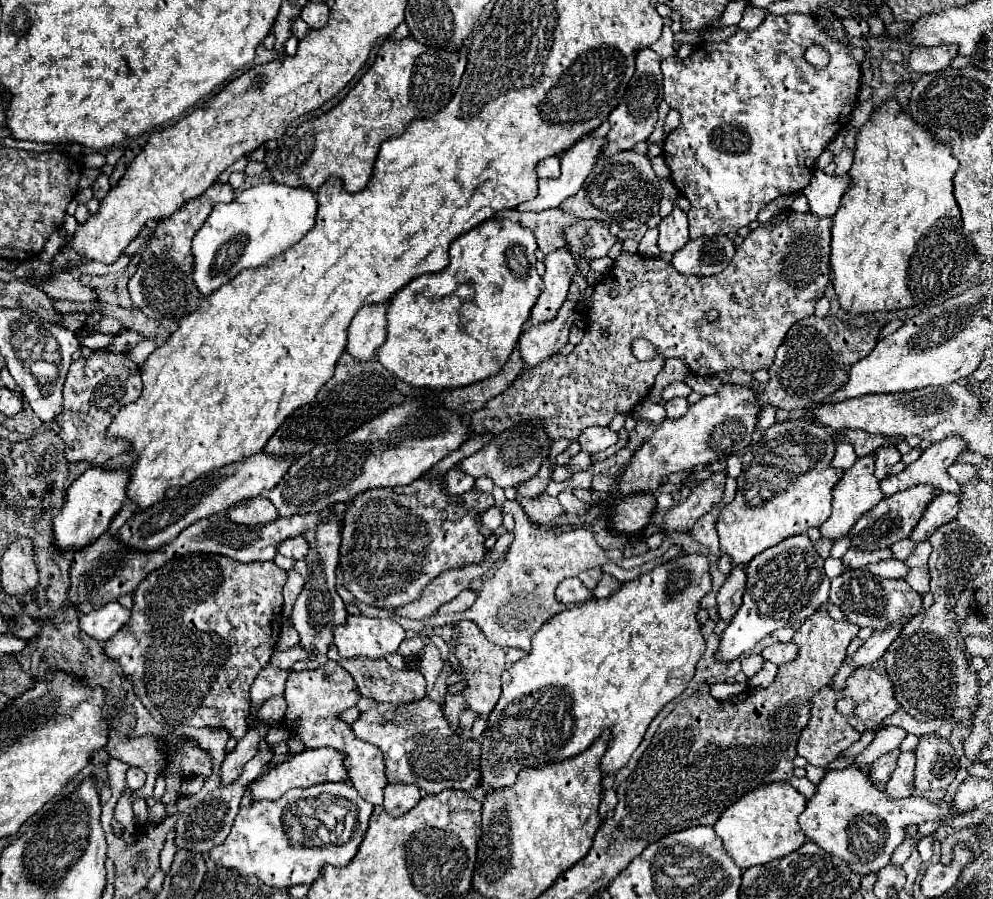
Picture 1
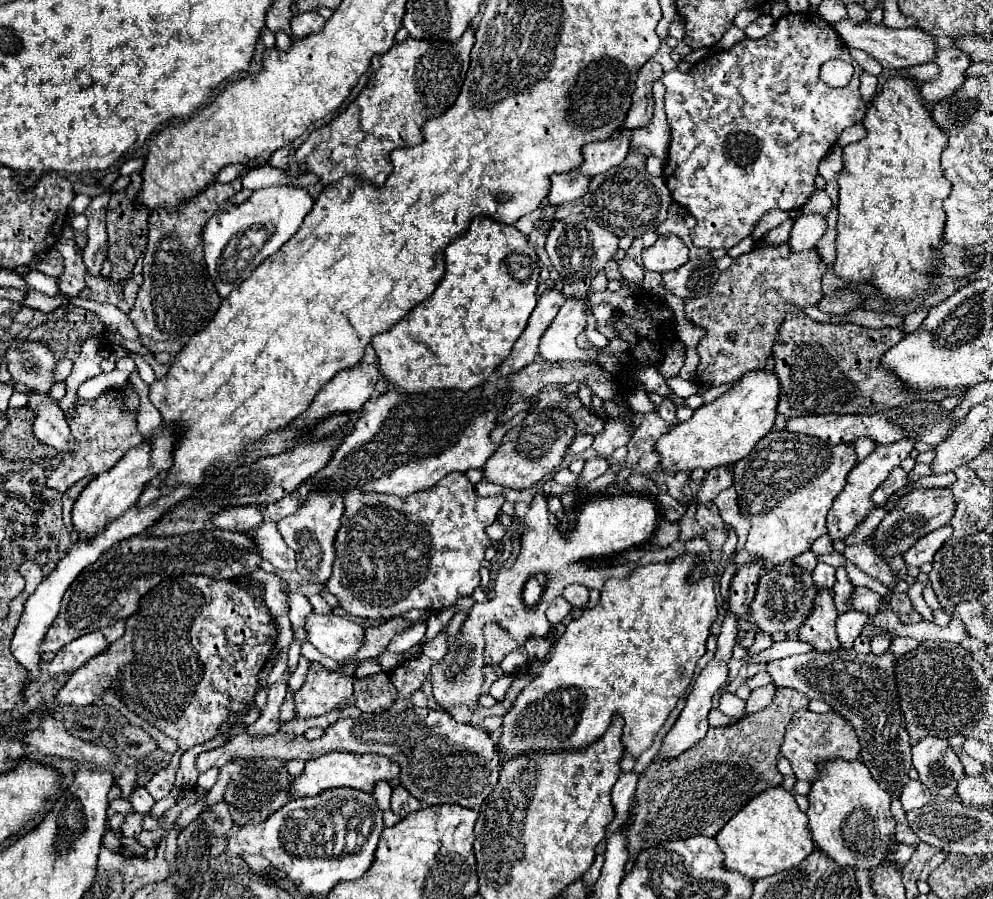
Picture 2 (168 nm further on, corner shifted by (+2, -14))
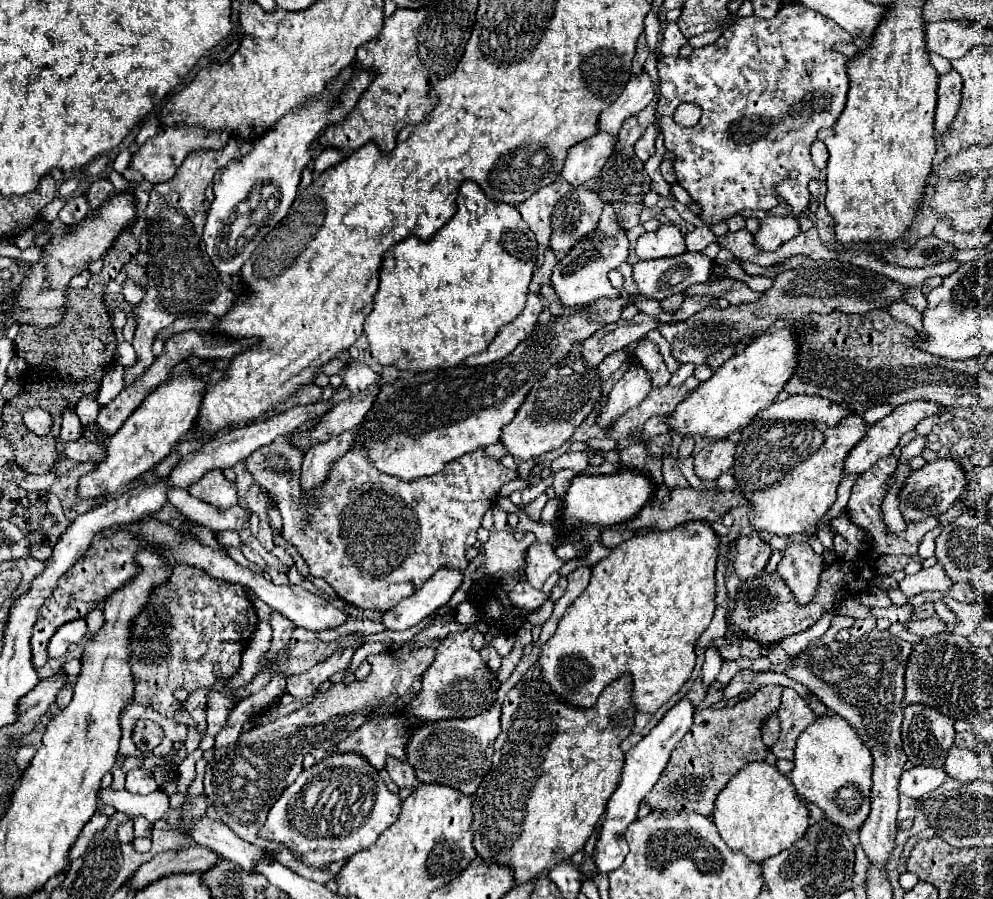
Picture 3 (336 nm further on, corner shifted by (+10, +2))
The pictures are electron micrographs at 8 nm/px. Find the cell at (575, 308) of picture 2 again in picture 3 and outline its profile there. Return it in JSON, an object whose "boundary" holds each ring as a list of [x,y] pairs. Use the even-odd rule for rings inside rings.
{"boundary":[[[596,230],[592,236],[580,240],[556,266],[552,272],[552,288],[562,306],[582,306],[602,298],[616,300],[622,290],[614,288],[608,280],[608,272],[618,268],[628,258],[628,238],[624,234],[616,238],[602,238]]]}

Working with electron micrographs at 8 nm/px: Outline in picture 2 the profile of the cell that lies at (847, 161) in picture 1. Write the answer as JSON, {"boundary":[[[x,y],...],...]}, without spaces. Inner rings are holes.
{"boundary":[[[832,208],[830,216],[827,218],[828,229],[826,234],[819,240],[816,250],[821,256],[822,262],[826,265],[832,265],[836,259],[836,222],[838,217],[838,210]]]}

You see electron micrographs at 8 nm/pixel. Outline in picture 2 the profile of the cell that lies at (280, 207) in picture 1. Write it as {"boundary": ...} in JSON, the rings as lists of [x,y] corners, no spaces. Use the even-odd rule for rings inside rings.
{"boundary":[[[268,186],[254,190],[250,198],[238,206],[218,212],[204,228],[204,260],[208,274],[222,298],[238,288],[254,268],[258,268],[268,256],[280,250],[302,226],[304,216],[312,208],[312,198],[306,188],[292,186]]]}

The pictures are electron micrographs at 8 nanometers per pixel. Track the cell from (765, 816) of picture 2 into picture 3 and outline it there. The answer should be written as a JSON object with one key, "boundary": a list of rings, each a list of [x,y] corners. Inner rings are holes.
{"boundary":[[[756,762],[742,768],[742,772],[728,782],[724,792],[720,792],[712,812],[712,822],[728,848],[746,854],[754,862],[762,862],[794,846],[804,836],[808,828],[808,810],[796,798],[794,784],[788,776],[782,776],[776,766]]]}

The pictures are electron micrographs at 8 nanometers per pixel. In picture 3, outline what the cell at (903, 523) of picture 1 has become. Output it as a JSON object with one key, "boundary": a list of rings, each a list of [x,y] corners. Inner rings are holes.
{"boundary":[[[938,458],[932,464],[926,464],[920,470],[910,472],[910,476],[906,478],[900,494],[898,494],[898,508],[904,516],[904,520],[924,520],[930,516],[938,516],[942,512],[946,512],[964,492],[964,472],[960,472],[960,468],[956,468],[956,464],[952,464],[952,460],[948,458]]]}

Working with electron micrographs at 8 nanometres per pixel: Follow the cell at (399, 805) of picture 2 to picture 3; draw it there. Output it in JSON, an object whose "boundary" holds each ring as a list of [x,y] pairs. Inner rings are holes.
{"boundary":[[[388,758],[386,770],[398,788],[416,788],[418,786],[418,780],[408,762],[398,760],[398,758]]]}

